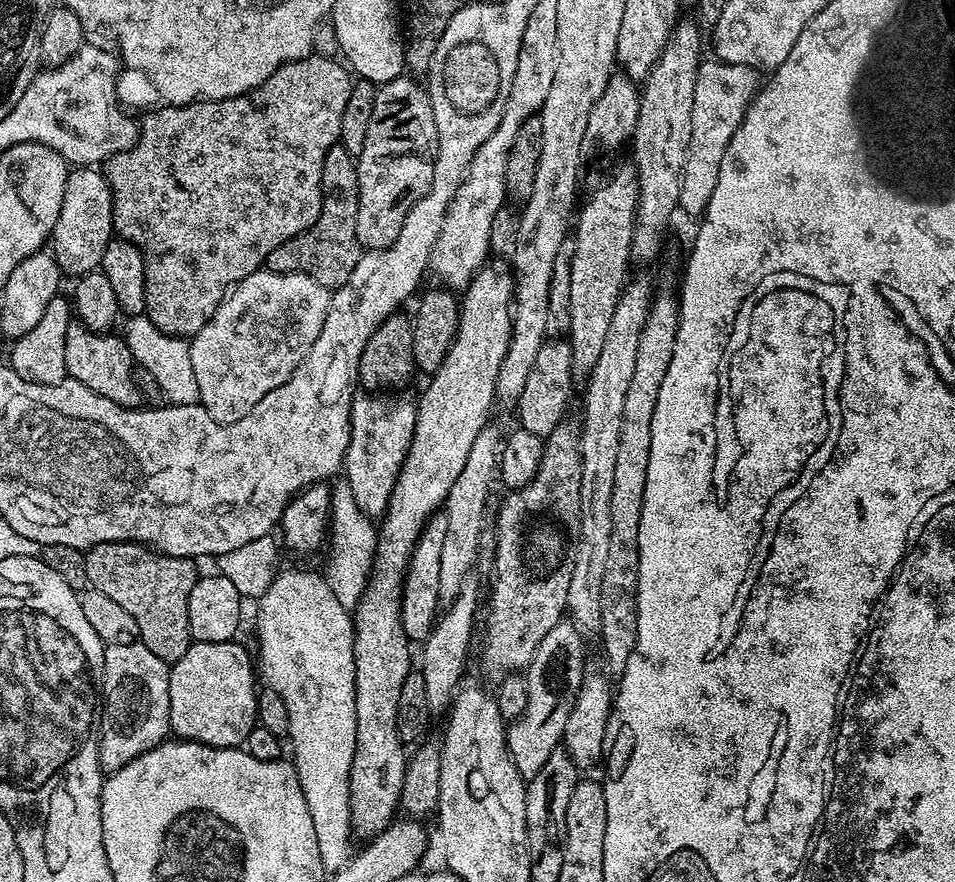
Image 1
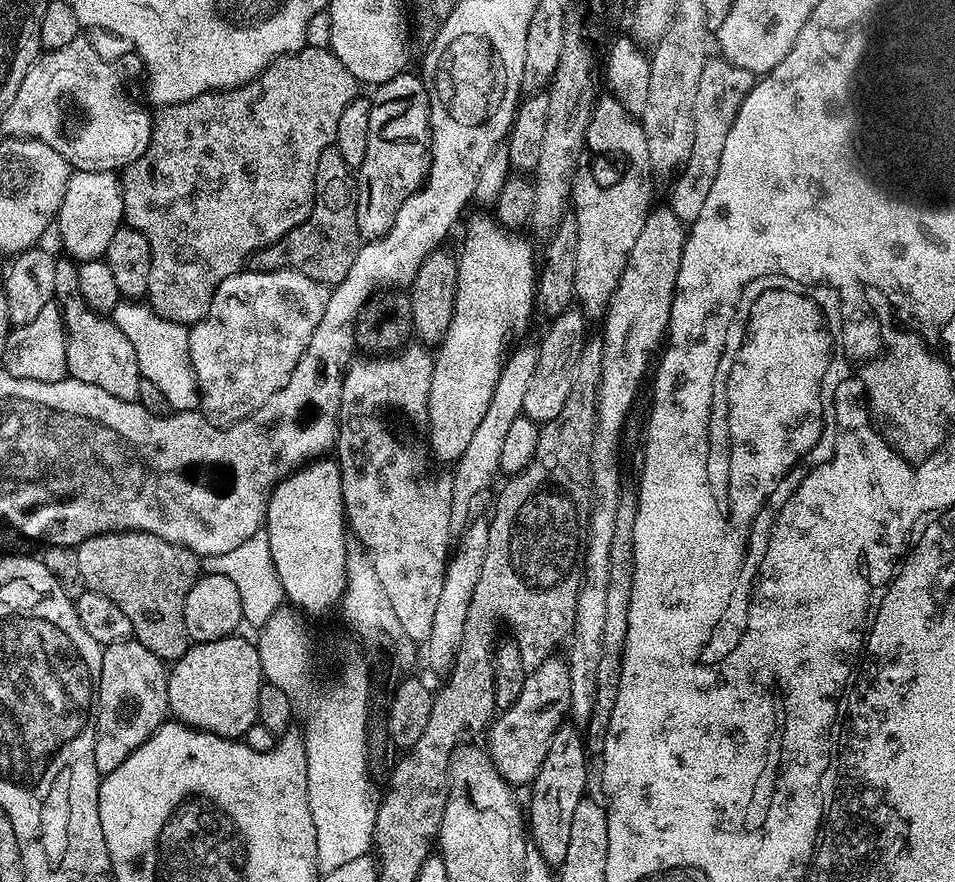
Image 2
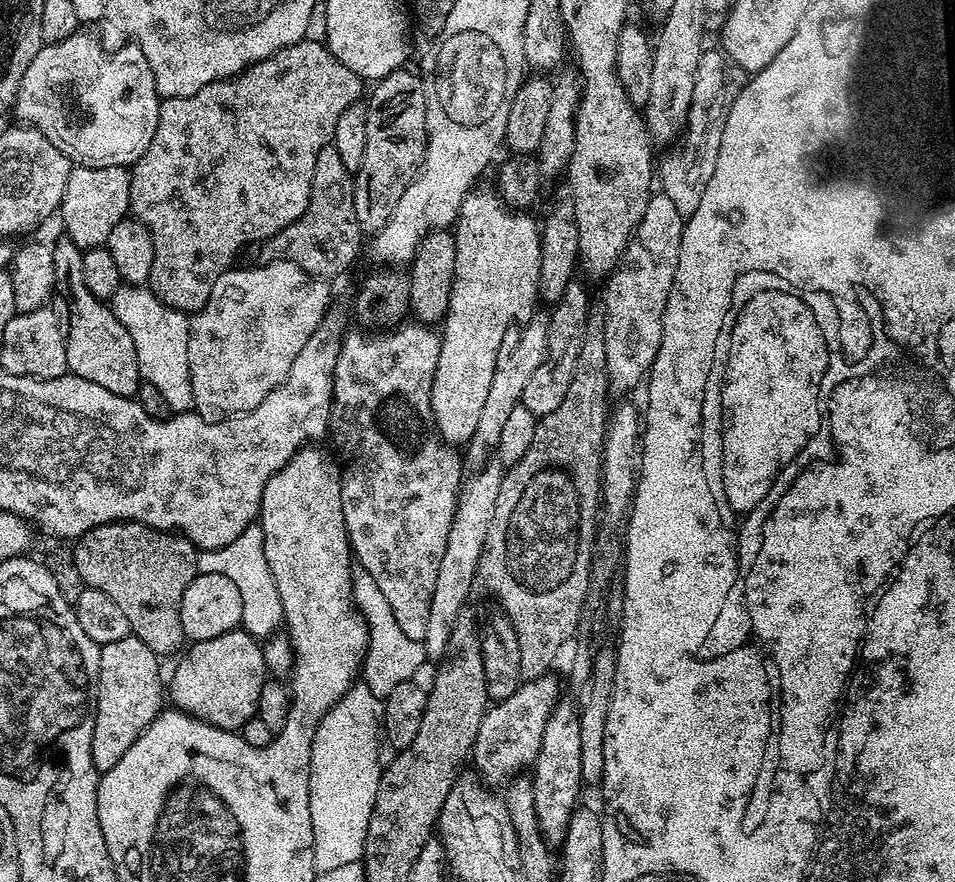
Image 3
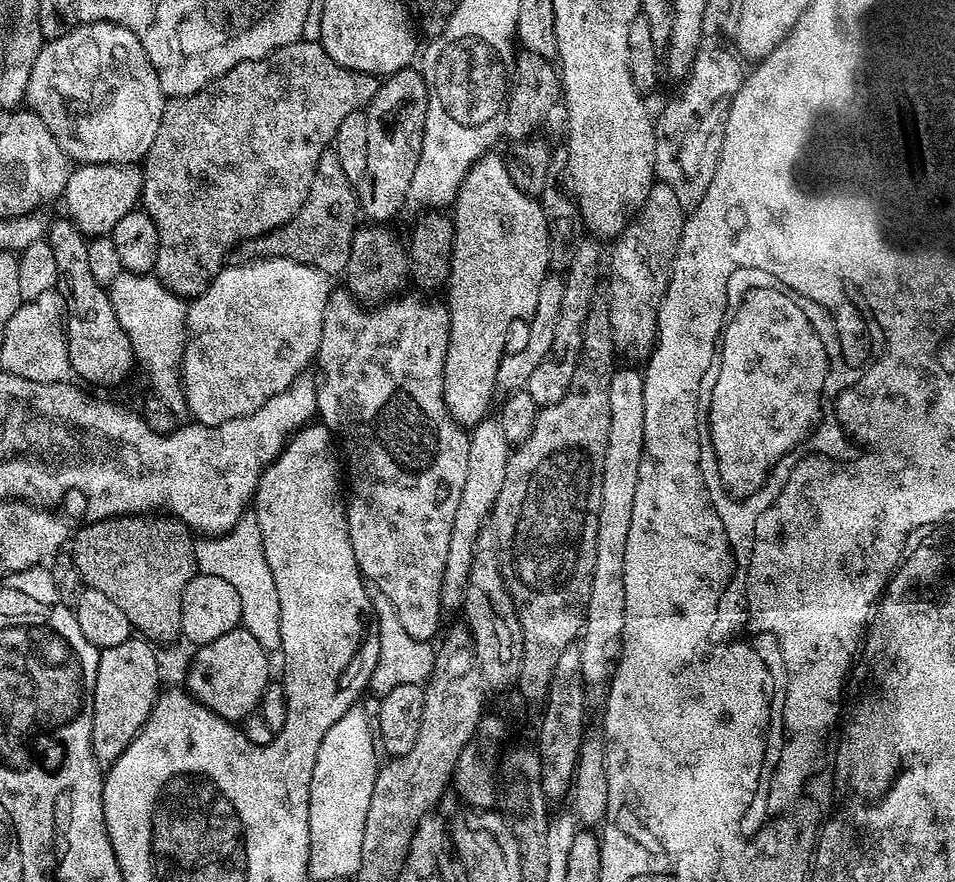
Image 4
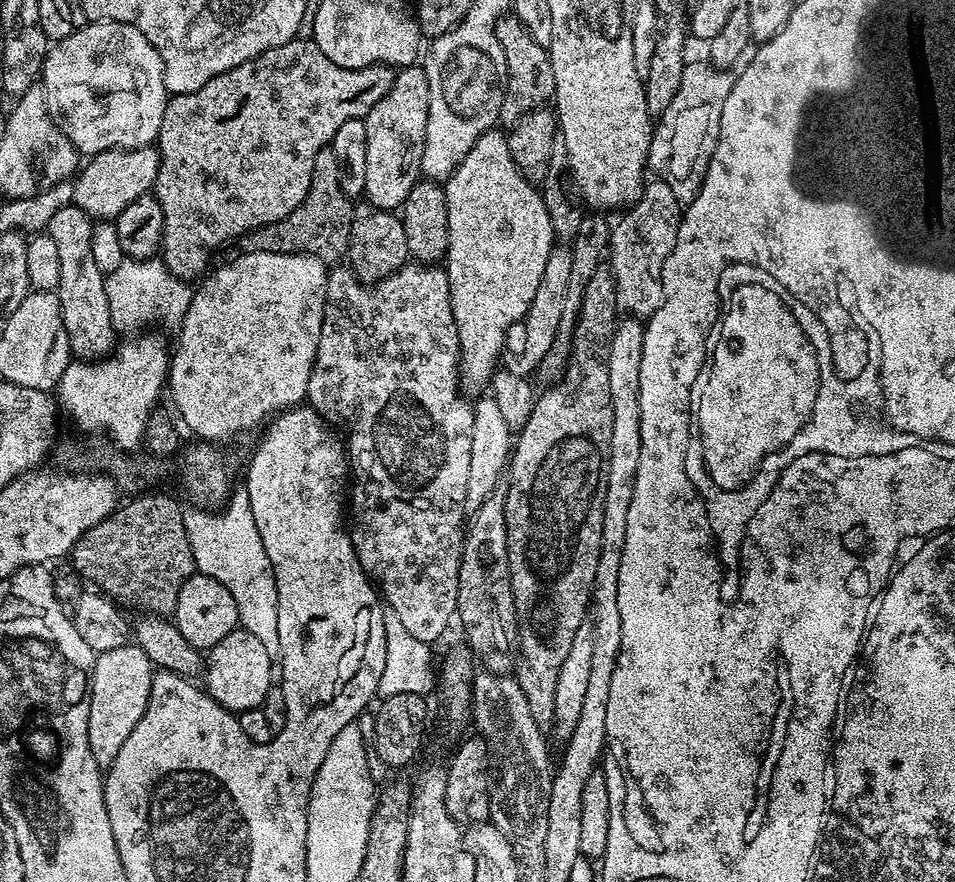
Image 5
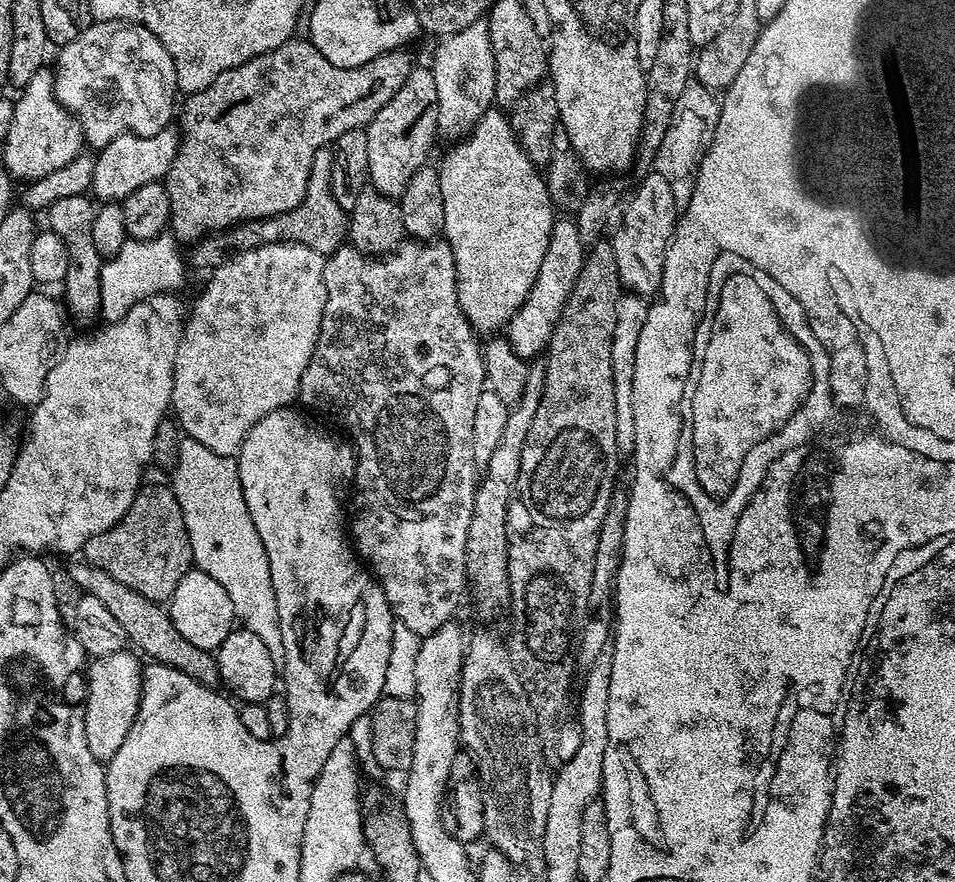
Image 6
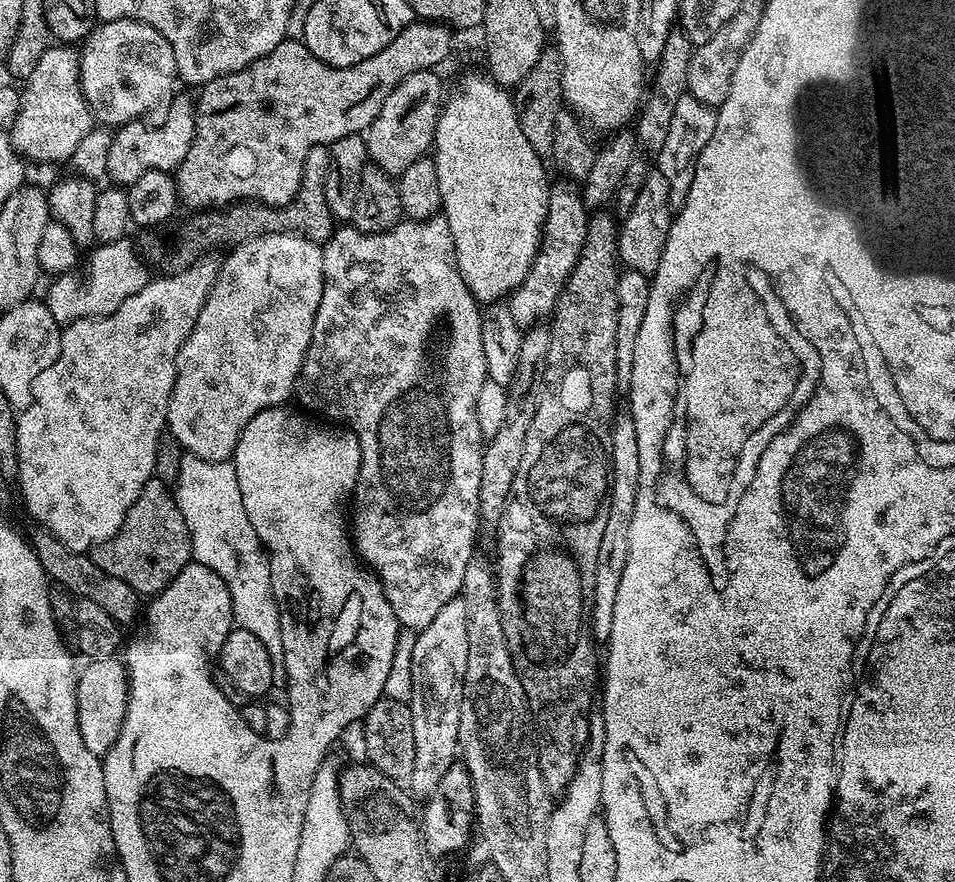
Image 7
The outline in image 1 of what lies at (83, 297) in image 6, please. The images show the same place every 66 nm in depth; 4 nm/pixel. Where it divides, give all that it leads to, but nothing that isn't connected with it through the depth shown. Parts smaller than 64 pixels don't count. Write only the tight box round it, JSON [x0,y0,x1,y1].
[66,322,142,408]

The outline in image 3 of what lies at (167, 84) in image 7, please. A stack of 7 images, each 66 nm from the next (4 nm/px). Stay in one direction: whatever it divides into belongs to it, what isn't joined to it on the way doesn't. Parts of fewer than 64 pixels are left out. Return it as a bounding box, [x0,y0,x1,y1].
[14,30,162,168]

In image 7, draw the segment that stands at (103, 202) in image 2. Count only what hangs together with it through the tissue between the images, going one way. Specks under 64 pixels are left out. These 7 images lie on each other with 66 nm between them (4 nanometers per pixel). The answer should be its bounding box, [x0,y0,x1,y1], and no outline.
[107,95,196,186]

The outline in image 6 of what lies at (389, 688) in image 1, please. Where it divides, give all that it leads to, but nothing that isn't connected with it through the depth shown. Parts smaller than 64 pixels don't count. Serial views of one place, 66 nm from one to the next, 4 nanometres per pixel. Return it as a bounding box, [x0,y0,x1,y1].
[438,110,554,334]

